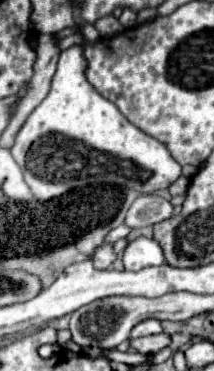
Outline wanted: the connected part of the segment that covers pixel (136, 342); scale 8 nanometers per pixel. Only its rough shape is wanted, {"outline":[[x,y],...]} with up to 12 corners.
{"outline":[[168,334],[132,338],[130,348],[154,354],[170,344]]}

